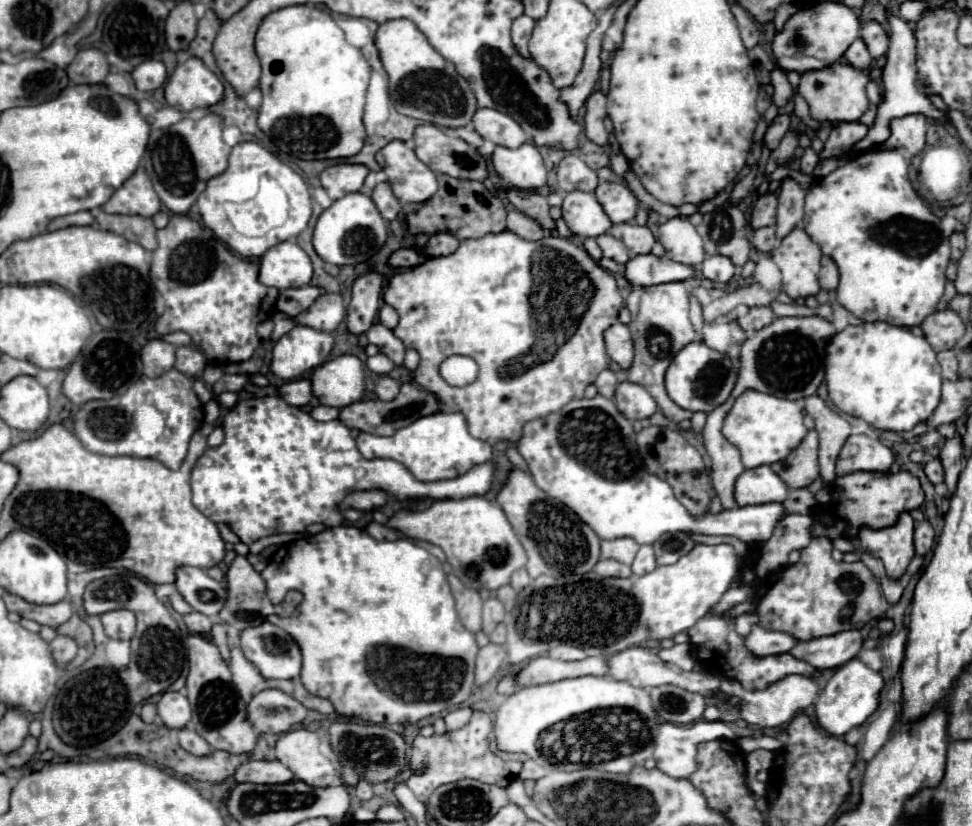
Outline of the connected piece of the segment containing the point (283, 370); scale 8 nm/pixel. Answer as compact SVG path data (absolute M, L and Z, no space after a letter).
M294 326L274 344L270 370L282 380L302 378L330 356L332 344L334 340L326 332L308 326Z

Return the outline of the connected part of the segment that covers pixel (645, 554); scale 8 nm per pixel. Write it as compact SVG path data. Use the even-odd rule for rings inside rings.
M640 546L630 568L632 568L632 574L636 574L636 576L652 572L656 568L656 558L652 554L652 546Z

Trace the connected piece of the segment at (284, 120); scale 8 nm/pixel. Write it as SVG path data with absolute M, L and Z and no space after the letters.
M288 6L282 10L276 10L272 14L268 14L258 32L256 32L256 54L260 58L262 64L262 78L260 78L260 90L262 90L262 108L260 108L260 116L258 116L258 126L260 130L278 146L280 152L290 154L292 158L302 158L302 160L324 160L324 158L348 158L360 152L360 148L364 146L366 140L366 130L362 124L362 112L364 112L364 100L366 100L366 88L368 88L368 80L370 80L370 66L366 62L366 58L362 56L362 52L358 48L354 48L352 44L346 42L344 32L336 26L334 18L326 12L320 10L316 6Z

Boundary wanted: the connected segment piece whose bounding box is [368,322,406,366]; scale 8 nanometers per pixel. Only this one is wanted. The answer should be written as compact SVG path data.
M380 322L374 324L370 330L368 330L368 340L372 344L376 344L380 348L382 354L386 354L394 364L402 364L404 362L404 344L392 334L392 330L388 330L386 326L382 326Z

